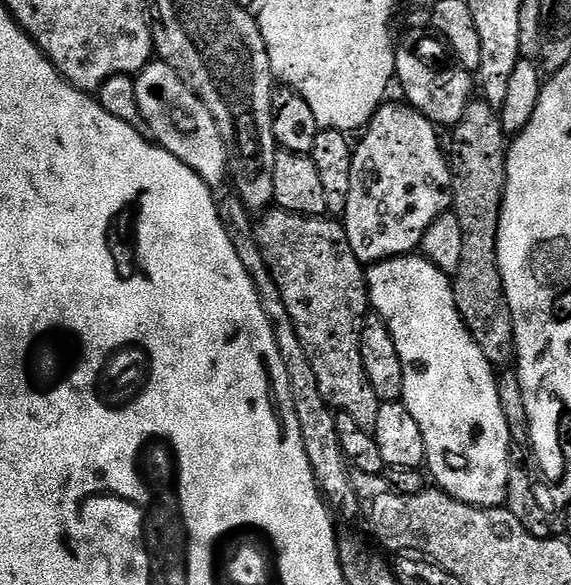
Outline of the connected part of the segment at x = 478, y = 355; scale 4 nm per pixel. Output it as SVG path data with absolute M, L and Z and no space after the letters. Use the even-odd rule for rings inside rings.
M410 254L392 256L389 260L368 265L365 282L369 286L372 311L387 325L395 342L395 350L399 350L399 362L403 366L401 400L411 418L419 424L425 447L424 467L427 472L429 468L431 480L433 475L432 483L459 502L480 508L502 507L507 498L509 454L513 439L507 430L507 418L503 418L503 406L499 406L494 365L489 363L483 350L479 350L475 338L471 338L461 320L450 277L424 256Z

